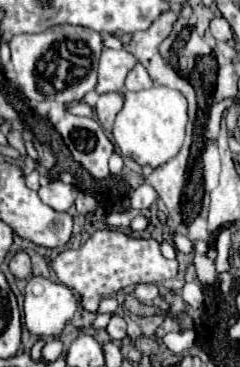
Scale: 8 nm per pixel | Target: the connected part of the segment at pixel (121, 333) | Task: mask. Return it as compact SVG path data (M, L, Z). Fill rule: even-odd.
M118 314L112 316L112 320L110 320L110 324L108 324L106 330L108 330L108 334L110 334L112 340L124 340L126 338L126 322Z

